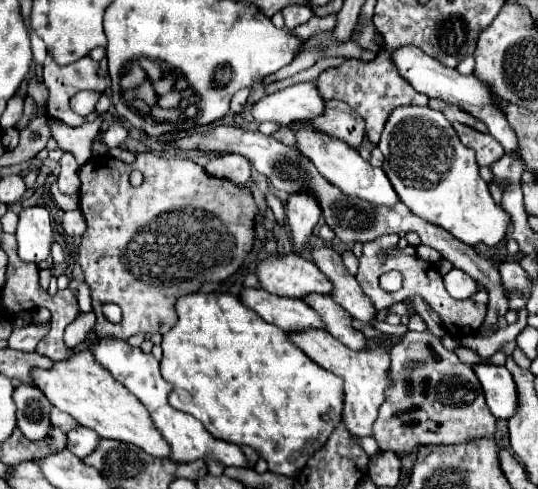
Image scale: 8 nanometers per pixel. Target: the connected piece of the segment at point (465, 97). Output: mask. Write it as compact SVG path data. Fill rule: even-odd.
M401 47L399 51L393 53L393 61L399 69L399 73L411 83L411 87L419 93L425 93L427 97L437 97L437 99L443 99L451 105L457 105L461 107L463 111L471 113L473 117L481 119L487 127L489 127L489 133L503 145L505 153L519 159L519 151L517 151L517 137L515 137L515 131L511 131L503 111L499 111L499 107L495 105L495 99L491 97L487 85L483 81L479 81L475 75L461 75L457 69L449 69L445 65L441 65L437 59L425 55L421 49L417 47Z

